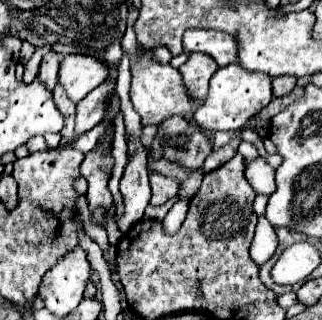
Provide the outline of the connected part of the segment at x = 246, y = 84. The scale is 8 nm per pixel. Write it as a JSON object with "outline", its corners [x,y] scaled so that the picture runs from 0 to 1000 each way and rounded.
{"outline":[[[717,197],[705,209],[686,209],[655,241],[655,278],[630,328],[606,347],[599,372],[655,403],[655,409],[705,409],[705,403],[742,403],[755,397],[786,359],[798,359],[817,334],[829,334],[848,309],[842,284],[842,241],[823,228],[786,228],[767,216],[748,216],[742,197]]]}

